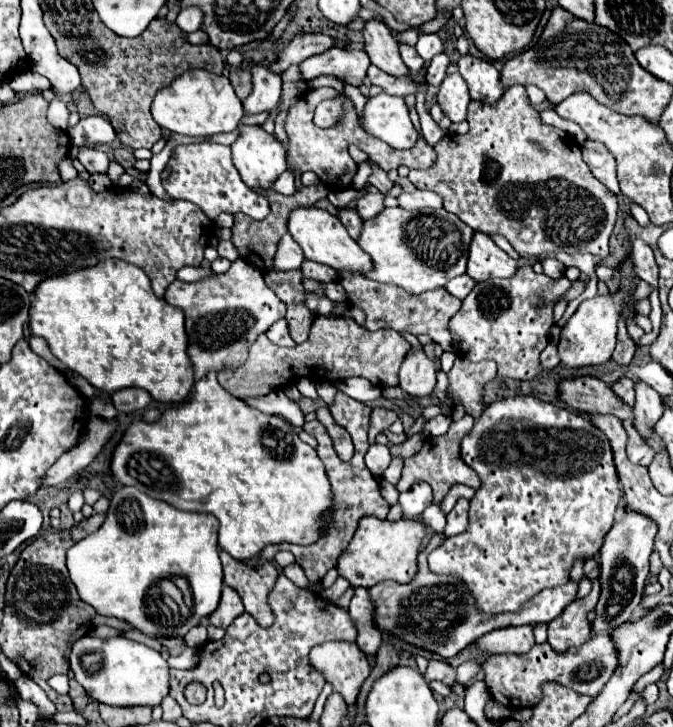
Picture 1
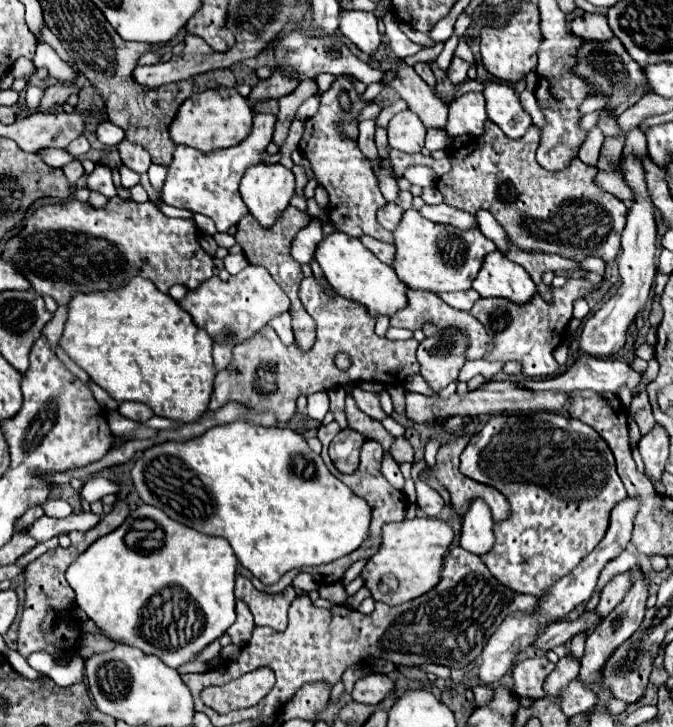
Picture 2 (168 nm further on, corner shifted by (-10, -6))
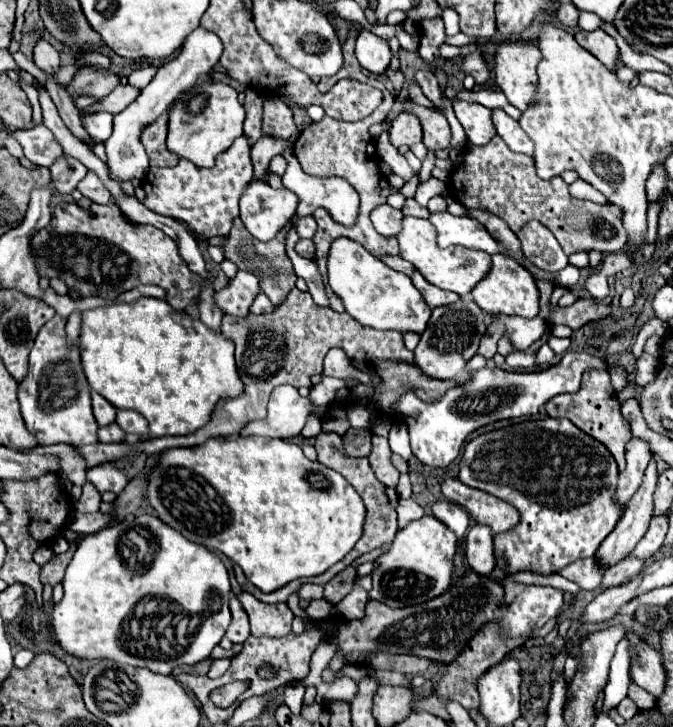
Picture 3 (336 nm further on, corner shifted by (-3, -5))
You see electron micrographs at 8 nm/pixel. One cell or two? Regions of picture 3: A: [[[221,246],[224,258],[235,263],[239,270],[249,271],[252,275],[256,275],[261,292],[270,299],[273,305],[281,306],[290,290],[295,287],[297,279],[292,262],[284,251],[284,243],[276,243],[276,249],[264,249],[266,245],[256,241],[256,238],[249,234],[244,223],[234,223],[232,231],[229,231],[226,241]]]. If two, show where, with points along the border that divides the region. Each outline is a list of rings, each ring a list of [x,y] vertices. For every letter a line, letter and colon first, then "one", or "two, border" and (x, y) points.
A: one

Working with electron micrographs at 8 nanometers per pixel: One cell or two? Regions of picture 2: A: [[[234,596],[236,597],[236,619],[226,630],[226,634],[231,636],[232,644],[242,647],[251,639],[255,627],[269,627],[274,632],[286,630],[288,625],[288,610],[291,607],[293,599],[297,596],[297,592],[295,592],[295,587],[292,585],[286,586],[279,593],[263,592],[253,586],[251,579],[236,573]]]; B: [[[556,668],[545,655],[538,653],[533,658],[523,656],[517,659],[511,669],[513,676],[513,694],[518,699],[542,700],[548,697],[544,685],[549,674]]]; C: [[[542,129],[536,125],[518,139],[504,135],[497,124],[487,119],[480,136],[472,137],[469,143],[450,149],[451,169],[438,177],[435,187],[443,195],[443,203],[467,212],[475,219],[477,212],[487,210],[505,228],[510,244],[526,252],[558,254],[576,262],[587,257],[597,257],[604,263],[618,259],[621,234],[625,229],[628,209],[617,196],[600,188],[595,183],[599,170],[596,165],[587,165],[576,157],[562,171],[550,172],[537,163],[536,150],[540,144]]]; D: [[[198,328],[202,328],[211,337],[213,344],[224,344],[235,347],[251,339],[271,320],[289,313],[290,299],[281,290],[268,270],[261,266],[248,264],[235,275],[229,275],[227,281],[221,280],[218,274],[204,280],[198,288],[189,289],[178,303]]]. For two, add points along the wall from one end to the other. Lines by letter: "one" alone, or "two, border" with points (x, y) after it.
A: two, border (236, 599), (240, 599), (251, 612), (255, 626)
B: one
C: one
D: one

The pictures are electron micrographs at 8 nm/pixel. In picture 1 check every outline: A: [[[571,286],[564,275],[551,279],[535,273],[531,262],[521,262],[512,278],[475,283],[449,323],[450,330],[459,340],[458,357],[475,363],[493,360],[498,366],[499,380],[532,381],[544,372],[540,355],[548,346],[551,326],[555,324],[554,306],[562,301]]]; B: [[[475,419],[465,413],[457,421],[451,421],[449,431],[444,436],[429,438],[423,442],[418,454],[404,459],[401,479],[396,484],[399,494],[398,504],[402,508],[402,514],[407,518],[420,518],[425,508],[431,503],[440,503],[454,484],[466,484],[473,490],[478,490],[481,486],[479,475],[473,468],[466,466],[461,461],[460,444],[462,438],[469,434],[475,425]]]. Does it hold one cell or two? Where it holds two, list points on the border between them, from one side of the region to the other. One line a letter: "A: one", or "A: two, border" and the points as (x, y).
A: one
B: two, border (400, 492), (408, 489), (415, 481), (426, 481), (430, 486), (434, 501)

